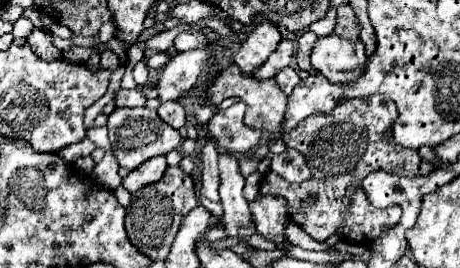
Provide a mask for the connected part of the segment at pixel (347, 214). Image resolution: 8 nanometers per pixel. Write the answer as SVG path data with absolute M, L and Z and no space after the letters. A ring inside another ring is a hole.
M370 94L340 100L332 112L314 114L302 120L296 128L286 132L282 140L288 148L306 156L312 176L300 184L290 184L274 172L268 172L260 182L260 192L284 196L290 204L290 212L294 212L294 222L318 242L324 242L332 234L340 234L354 244L370 246L376 236L390 230L400 220L402 210L398 206L384 210L374 208L362 192L362 178L374 170L414 178L422 162L418 150L404 148L388 136L388 128L392 128L396 116L398 108L386 94Z

